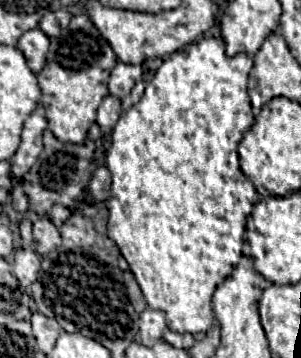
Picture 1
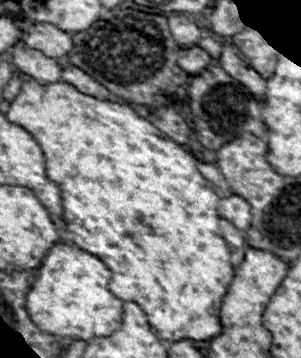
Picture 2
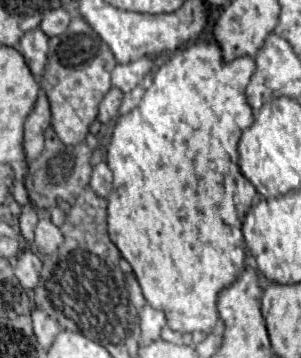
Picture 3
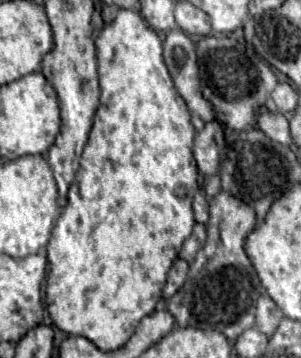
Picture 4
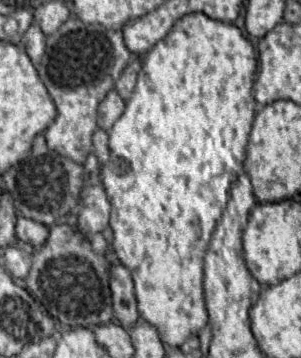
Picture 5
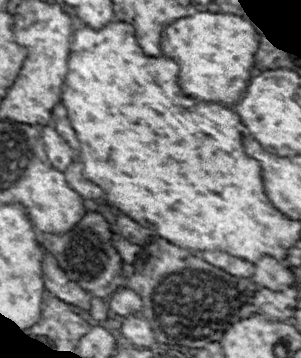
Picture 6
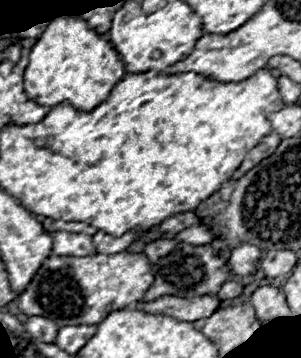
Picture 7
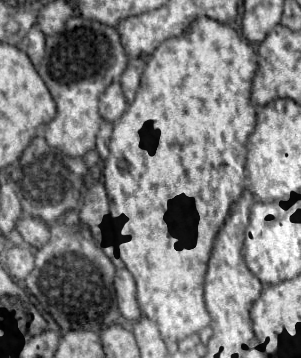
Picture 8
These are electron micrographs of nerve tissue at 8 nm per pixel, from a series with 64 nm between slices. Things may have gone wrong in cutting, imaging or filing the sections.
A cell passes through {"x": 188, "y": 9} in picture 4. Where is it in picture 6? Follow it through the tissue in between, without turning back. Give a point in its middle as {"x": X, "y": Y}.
{"x": 275, "y": 307}

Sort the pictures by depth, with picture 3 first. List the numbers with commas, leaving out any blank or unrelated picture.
3, 1, 7, 6, 2, 8, 5, 4

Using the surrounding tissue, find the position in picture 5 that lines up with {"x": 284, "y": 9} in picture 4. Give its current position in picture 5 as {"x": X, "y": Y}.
{"x": 17, "y": 349}

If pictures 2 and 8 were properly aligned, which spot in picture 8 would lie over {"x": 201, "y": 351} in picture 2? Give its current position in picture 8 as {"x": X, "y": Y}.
{"x": 236, "y": 22}

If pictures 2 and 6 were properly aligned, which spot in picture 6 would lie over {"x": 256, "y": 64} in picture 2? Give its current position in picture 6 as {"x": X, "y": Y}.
{"x": 60, "y": 306}

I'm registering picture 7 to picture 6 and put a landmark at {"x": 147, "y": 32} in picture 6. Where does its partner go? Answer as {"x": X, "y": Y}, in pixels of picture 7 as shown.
{"x": 21, "y": 110}

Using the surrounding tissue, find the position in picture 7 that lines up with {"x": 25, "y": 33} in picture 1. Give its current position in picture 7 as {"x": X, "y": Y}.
{"x": 64, "y": 351}

